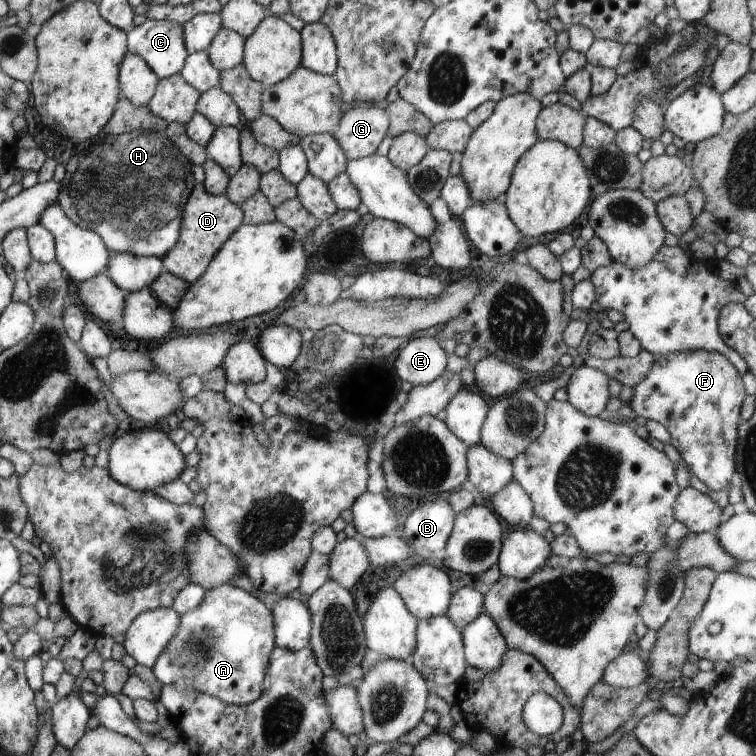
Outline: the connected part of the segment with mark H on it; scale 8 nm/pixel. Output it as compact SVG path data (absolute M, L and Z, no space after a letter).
M132 131L123 135L104 133L81 150L78 164L66 166L66 176L60 183L57 202L76 226L95 231L103 237L112 253L130 253L162 258L179 241L182 232L183 208L196 184L192 163L164 132Z

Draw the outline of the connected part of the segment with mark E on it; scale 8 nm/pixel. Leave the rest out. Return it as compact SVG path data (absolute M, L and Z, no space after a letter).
M425 333L399 350L393 367L400 380L416 386L435 381L446 372L447 364L448 355L441 342L436 340L436 336Z

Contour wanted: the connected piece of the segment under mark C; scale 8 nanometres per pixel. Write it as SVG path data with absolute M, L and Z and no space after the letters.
M146 19L128 33L128 52L147 62L160 79L179 73L190 56L183 25Z

